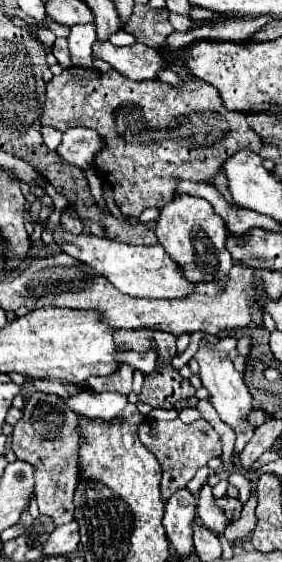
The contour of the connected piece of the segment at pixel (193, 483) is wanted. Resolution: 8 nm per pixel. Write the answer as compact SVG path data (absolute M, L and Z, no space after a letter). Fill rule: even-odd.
M201 467L201 469L195 473L195 477L187 483L187 489L191 489L193 493L197 493L197 491L207 483L209 473L211 473L211 469L209 469L209 467Z

